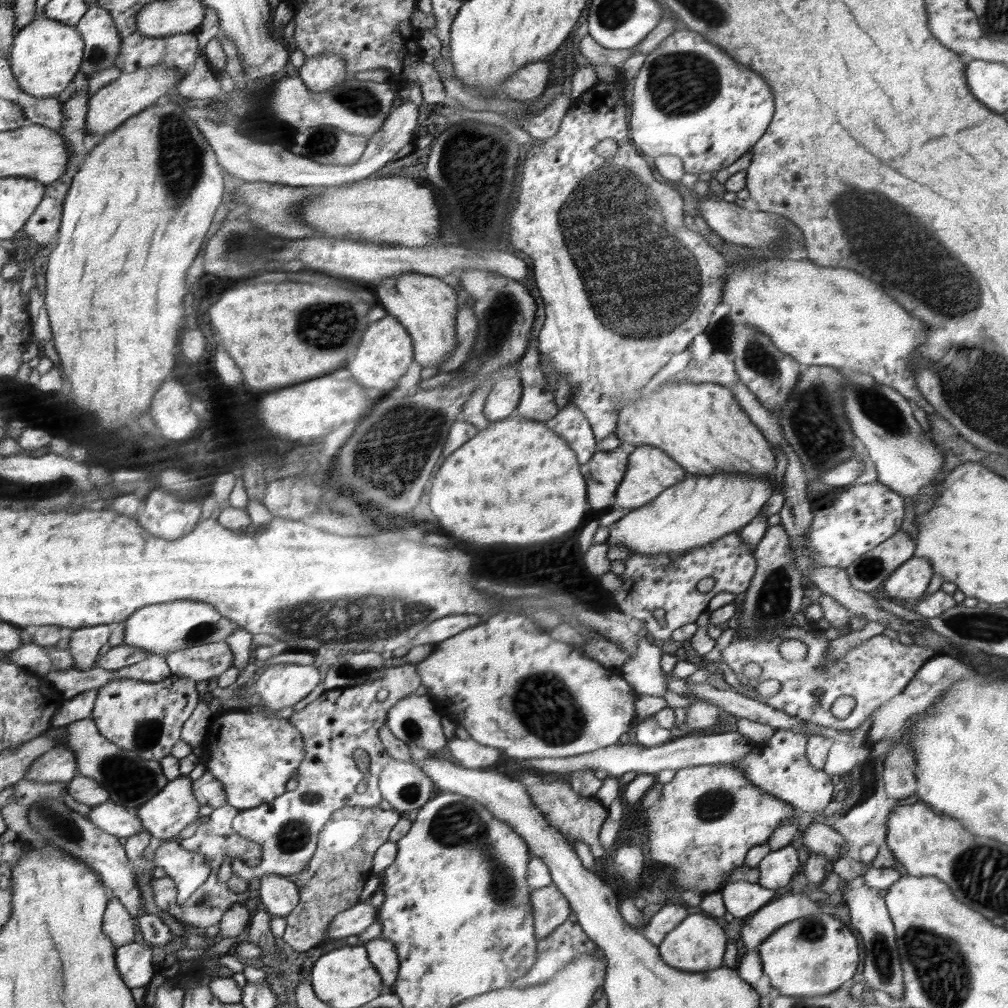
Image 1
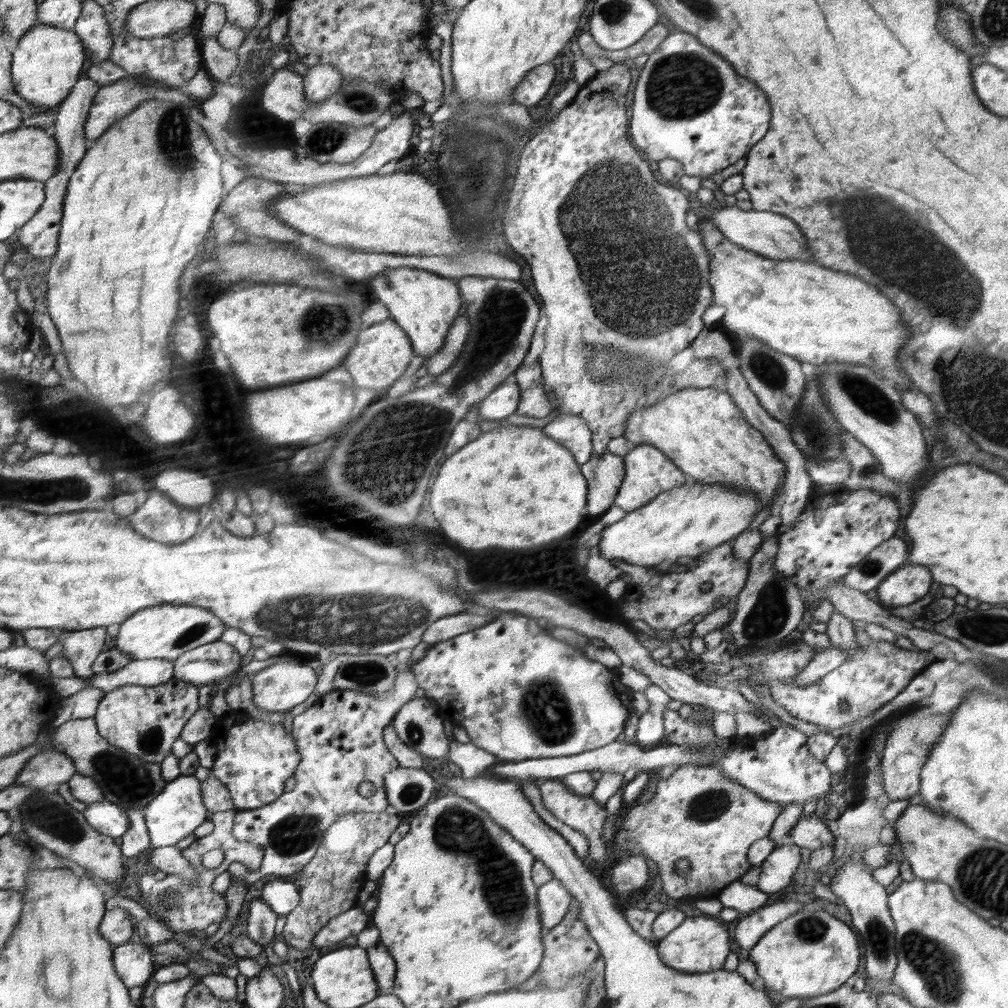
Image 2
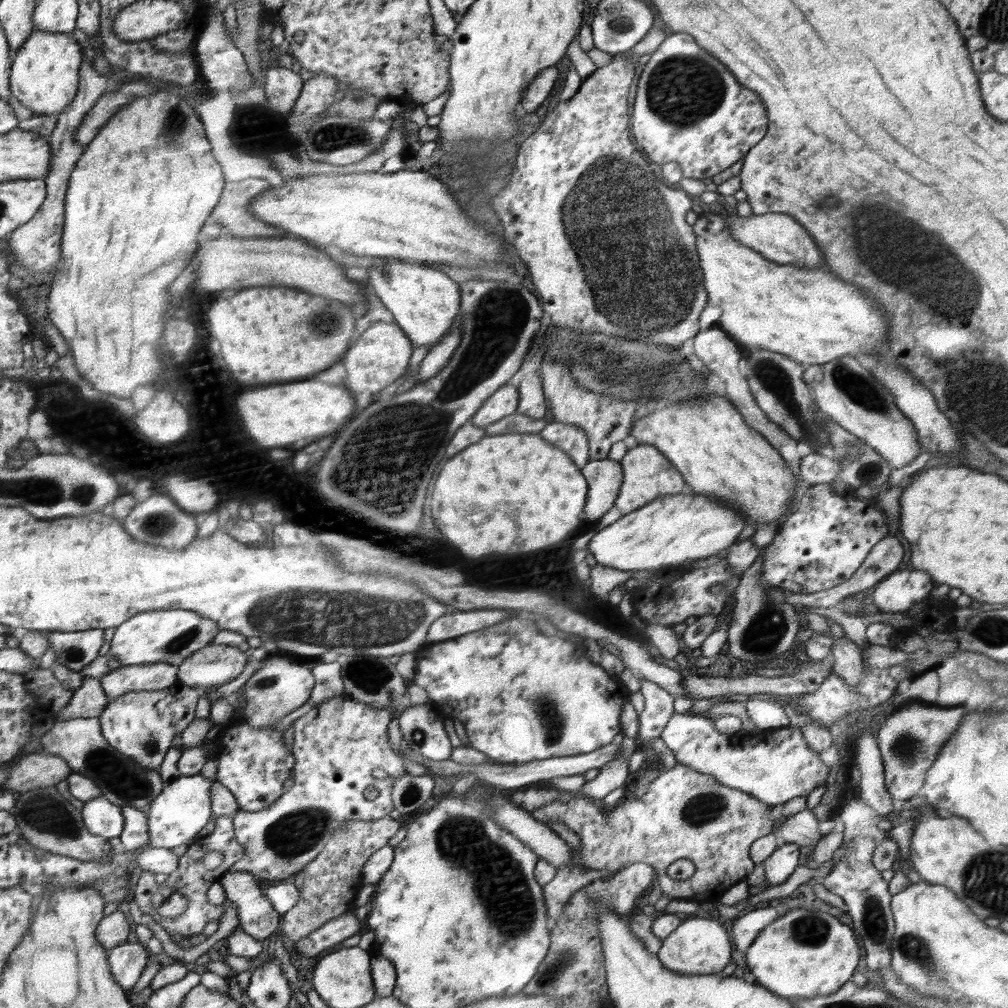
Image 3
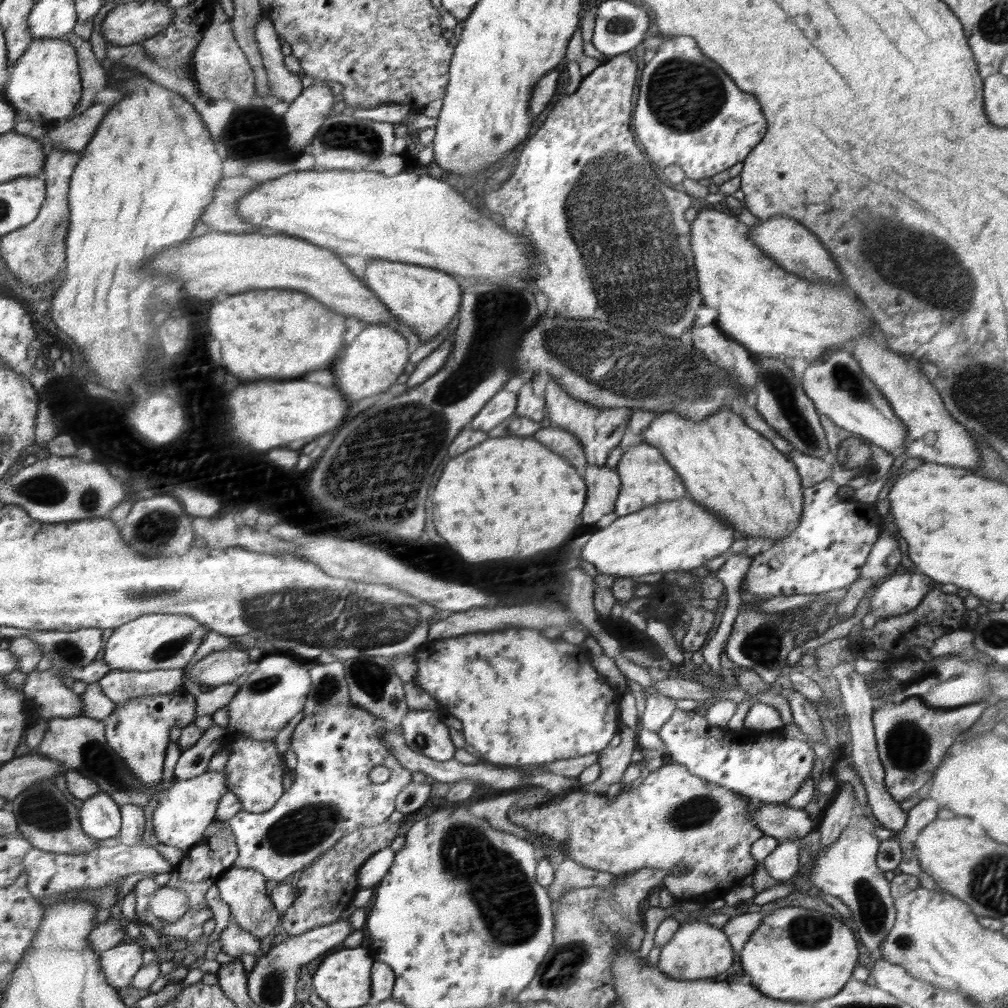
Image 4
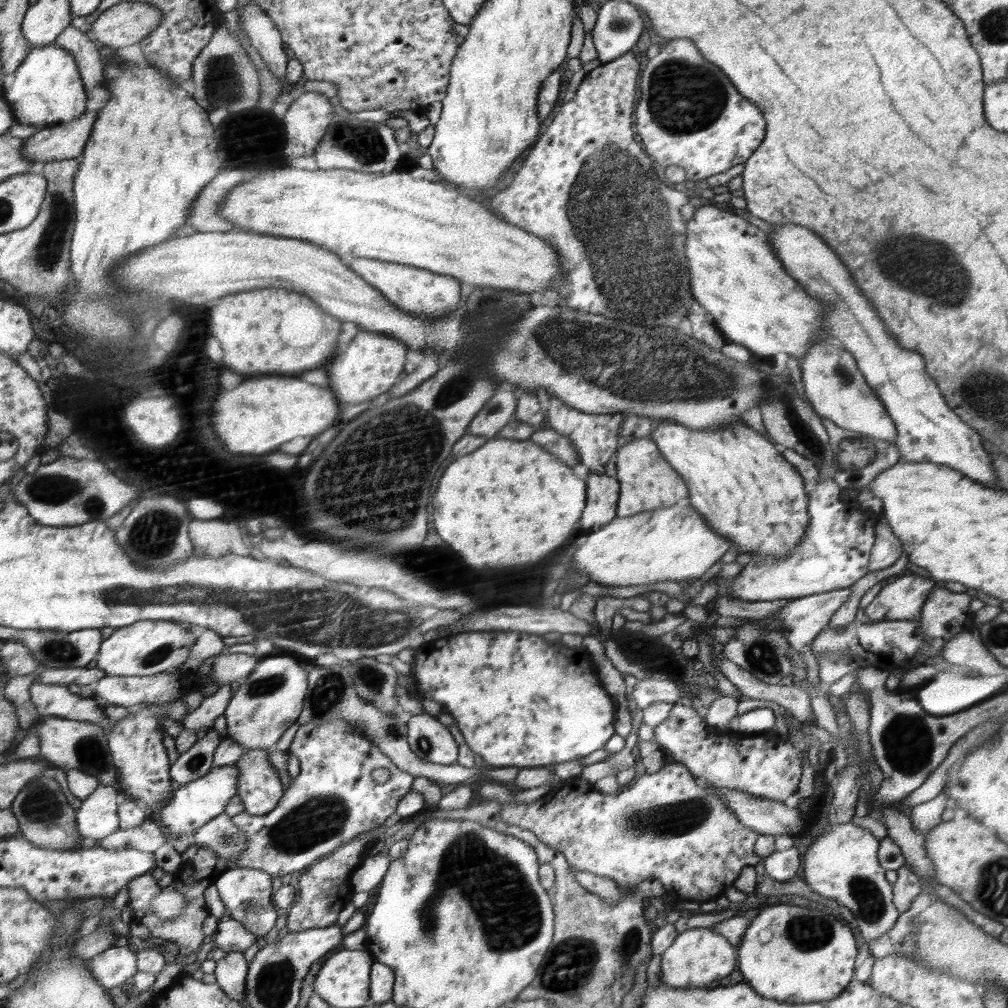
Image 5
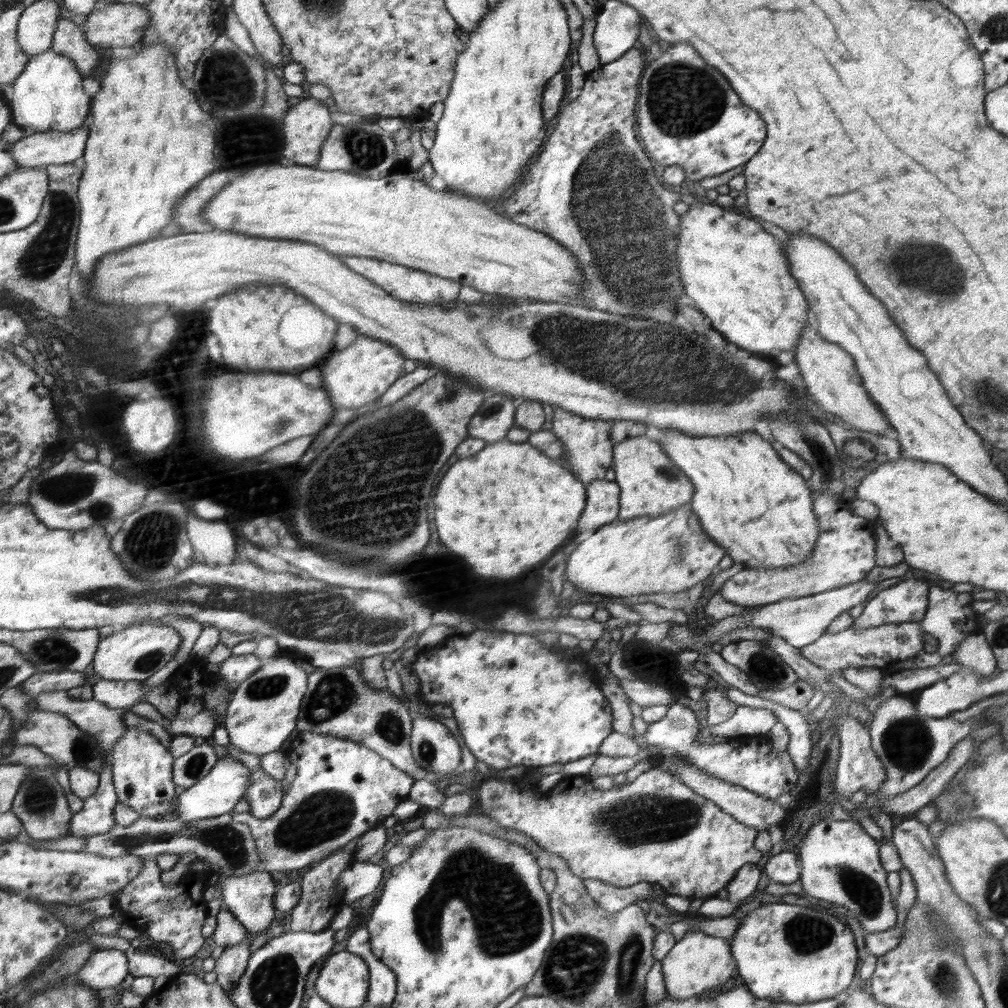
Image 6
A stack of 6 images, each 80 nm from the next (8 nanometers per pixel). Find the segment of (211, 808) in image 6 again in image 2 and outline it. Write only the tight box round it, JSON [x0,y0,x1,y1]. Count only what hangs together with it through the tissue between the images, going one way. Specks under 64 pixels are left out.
[142,775,208,849]

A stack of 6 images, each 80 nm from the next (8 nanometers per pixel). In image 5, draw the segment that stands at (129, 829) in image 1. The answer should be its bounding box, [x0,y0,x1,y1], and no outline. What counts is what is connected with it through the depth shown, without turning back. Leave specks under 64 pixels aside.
[77,785,120,839]

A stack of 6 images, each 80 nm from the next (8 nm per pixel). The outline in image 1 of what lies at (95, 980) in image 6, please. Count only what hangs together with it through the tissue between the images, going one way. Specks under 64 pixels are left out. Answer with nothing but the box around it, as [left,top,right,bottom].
[116,941,155,989]

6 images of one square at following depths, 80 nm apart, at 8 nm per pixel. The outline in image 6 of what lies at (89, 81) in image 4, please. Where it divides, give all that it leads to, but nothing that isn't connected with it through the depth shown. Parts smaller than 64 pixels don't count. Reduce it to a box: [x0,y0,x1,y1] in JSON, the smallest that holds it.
[51,18,99,78]

